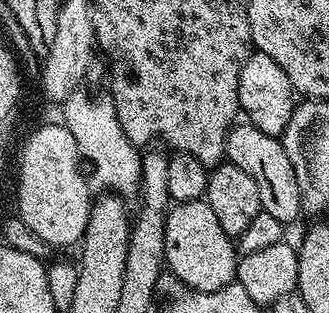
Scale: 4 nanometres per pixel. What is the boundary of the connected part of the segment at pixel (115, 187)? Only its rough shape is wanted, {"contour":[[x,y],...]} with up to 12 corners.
{"contour":[[84,89],[62,122],[95,190],[139,196],[141,152],[111,98]]}

